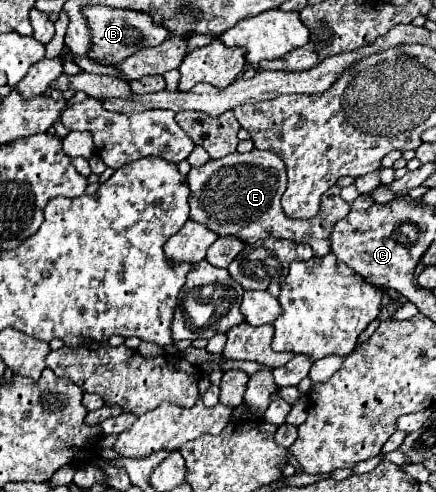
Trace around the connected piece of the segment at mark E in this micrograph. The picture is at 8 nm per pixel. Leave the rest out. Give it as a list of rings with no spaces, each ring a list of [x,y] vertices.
[[[252,149],[250,153],[210,159],[206,165],[190,169],[186,183],[190,187],[190,219],[206,225],[216,235],[234,235],[248,245],[266,237],[290,239],[310,245],[316,257],[330,253],[332,227],[350,211],[350,205],[340,197],[340,187],[334,185],[322,195],[320,211],[314,219],[288,219],[280,209],[280,197],[286,189],[286,167],[272,151]]]

